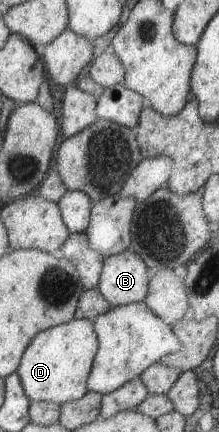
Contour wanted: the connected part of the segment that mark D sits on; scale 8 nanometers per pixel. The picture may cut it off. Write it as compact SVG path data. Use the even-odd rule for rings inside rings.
M73 318L38 332L22 352L16 370L25 396L30 401L58 405L82 397L87 391L87 377L97 349L97 337L91 320Z

